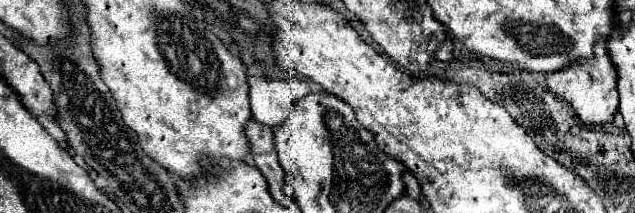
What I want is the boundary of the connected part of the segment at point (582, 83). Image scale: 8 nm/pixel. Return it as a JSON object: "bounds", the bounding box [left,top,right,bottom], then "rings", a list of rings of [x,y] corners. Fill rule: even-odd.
{"bounds":[546,41,618,125],"rings":[[[598,41],[594,47],[594,59],[576,63],[564,71],[552,73],[546,77],[546,83],[552,93],[562,97],[572,105],[576,115],[588,125],[604,125],[612,123],[618,111],[618,91],[616,91],[616,67],[612,67],[612,59],[608,59],[606,43]]]}

